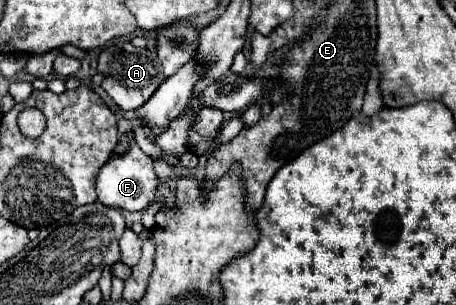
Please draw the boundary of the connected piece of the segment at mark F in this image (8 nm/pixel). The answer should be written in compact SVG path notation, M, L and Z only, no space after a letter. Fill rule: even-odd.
M131 146L131 154L125 154L123 158L109 158L107 164L99 170L97 176L99 186L99 202L111 208L123 208L129 212L145 210L153 200L159 186L159 178L153 170L153 158L141 152L139 146Z

